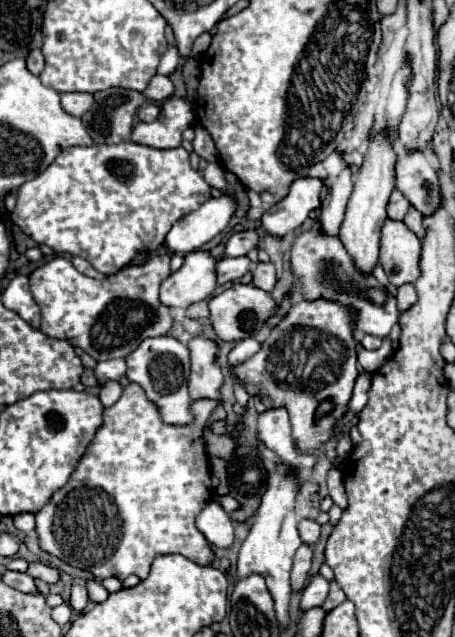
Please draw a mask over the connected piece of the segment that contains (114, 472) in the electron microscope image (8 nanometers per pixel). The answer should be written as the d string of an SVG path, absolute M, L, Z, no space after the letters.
M129 383L123 389L121 399L105 409L103 423L69 481L55 491L49 503L35 515L39 547L71 567L89 571L99 579L117 577L123 581L129 575L145 579L155 555L159 553L179 553L197 565L211 565L215 555L205 535L195 527L195 517L213 497L203 427L219 403L221 399L191 401L189 411L193 411L193 423L185 427L165 425L159 417L157 405L149 403L145 397L143 387Z

